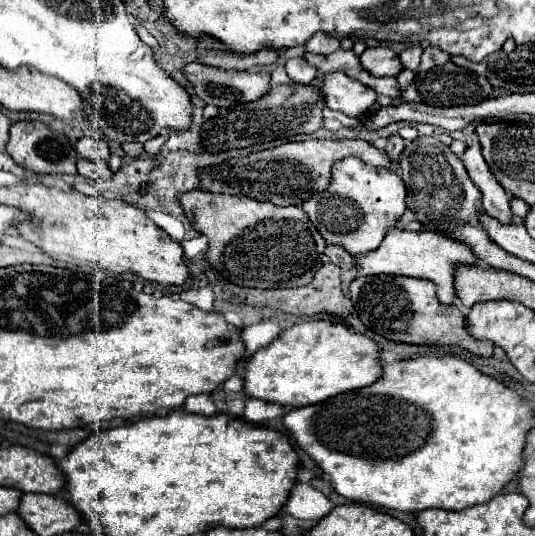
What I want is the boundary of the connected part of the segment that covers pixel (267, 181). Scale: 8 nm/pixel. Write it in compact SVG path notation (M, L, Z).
M308 139L302 143L286 143L268 151L254 153L252 157L240 157L228 159L220 165L208 167L202 171L202 189L212 193L230 193L230 195L244 195L256 201L270 201L274 205L302 205L308 201L314 193L326 191L326 187L332 181L332 165L334 161L340 161L348 155L360 157L364 163L392 169L394 163L390 157L376 149L374 145L358 139L338 139L338 141L320 141L320 139Z

